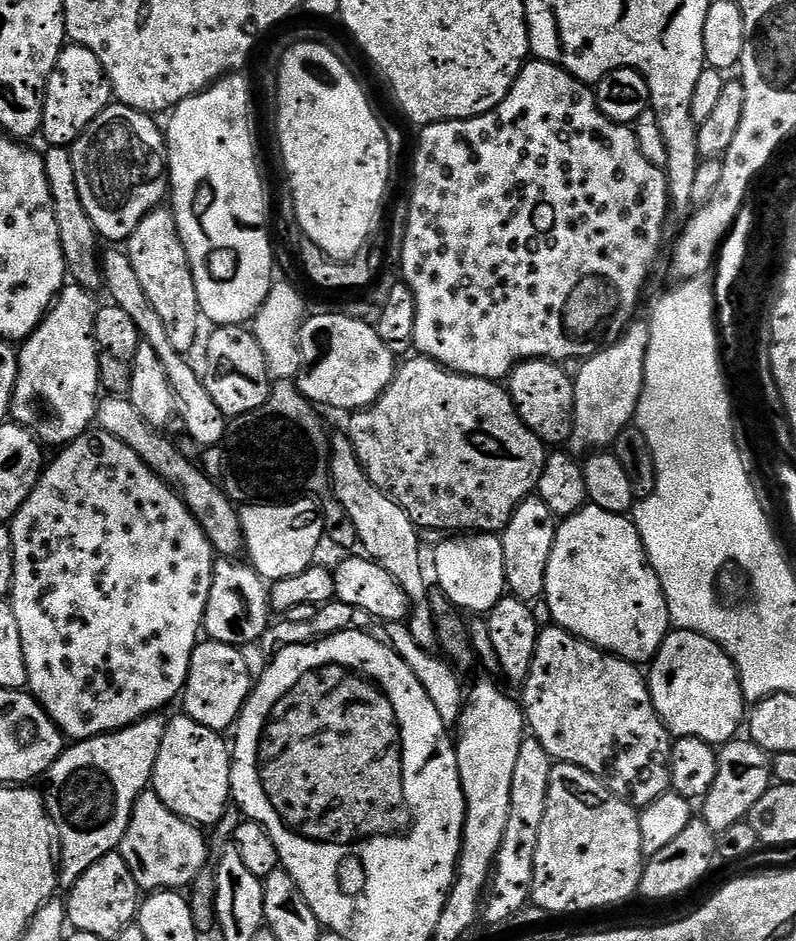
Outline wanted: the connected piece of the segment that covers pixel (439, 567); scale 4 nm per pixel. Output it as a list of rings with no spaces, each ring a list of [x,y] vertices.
[[[473,533],[450,536],[443,540],[446,541],[440,543],[434,552],[437,587],[440,587],[452,602],[463,606],[467,611],[480,610],[482,614],[491,612],[507,591],[500,536],[495,533]]]

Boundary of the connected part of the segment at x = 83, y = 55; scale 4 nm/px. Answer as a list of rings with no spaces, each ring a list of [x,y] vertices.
[[[69,43],[60,51],[58,62],[54,62],[54,70],[44,91],[39,135],[44,136],[45,145],[68,148],[113,100],[112,87],[102,70],[102,62],[98,62],[98,58],[81,44]]]

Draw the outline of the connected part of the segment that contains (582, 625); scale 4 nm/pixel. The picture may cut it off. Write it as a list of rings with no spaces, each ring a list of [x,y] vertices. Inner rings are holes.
[[[593,504],[567,517],[557,527],[554,550],[550,550],[550,562],[546,566],[543,599],[548,600],[548,612],[555,627],[565,628],[579,640],[637,666],[653,660],[673,627],[662,582],[658,582],[658,574],[654,574],[650,566],[635,523],[628,516],[610,514],[610,510],[602,510]]]

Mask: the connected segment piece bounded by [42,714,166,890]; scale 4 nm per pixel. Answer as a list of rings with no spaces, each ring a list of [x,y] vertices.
[[[160,714],[144,716],[129,728],[69,743],[48,767],[48,785],[42,788],[42,795],[58,841],[61,889],[72,889],[98,858],[119,849],[136,799],[152,783],[152,771],[164,737],[166,720],[162,717]]]

